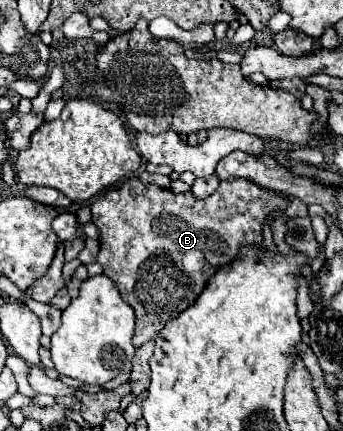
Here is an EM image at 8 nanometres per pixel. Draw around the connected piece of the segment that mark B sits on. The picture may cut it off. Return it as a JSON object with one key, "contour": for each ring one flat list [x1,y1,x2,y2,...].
{"contour":[[128,175,118,185,104,191,102,199,90,205,92,223,100,231,100,251,96,255,96,263,102,265,104,275,116,281,122,299,136,313,134,345,140,347,142,343,152,341,166,321,190,307,202,293,208,277,222,265,230,263,230,259,238,255,238,247,242,243,262,243,264,219,270,211,286,207,286,199,272,195,248,179,236,177,222,179,218,189,202,201,194,199,190,193,172,193,170,189,162,189,154,183,142,183,138,175]]}

